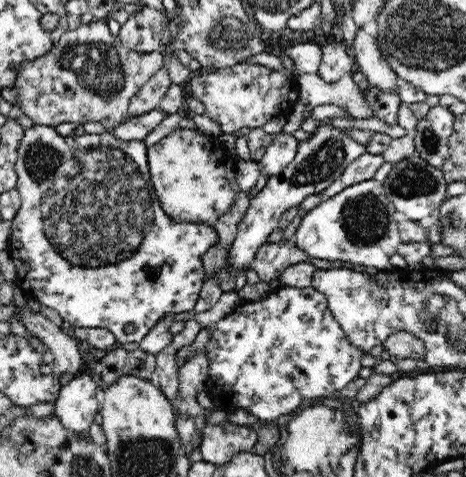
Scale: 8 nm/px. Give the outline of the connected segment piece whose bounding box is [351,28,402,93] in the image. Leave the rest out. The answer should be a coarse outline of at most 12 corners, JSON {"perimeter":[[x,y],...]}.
{"perimeter":[[356,30],[351,55],[370,86],[396,91],[400,79],[377,36]]}

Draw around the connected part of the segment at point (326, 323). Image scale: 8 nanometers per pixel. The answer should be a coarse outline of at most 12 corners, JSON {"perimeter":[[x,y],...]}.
{"perimeter":[[281,285],[215,322],[216,409],[274,422],[358,378],[327,298]]}

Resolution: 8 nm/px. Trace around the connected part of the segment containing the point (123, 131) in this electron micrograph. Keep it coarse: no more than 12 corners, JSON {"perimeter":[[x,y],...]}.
{"perimeter":[[159,109],[132,116],[110,130],[120,140],[140,140],[166,117]]}

